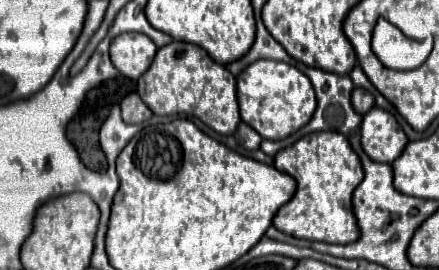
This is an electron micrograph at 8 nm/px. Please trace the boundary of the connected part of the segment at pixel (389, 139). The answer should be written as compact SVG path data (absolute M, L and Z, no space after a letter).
M374 106L362 118L362 148L374 162L392 164L408 144L394 114Z

